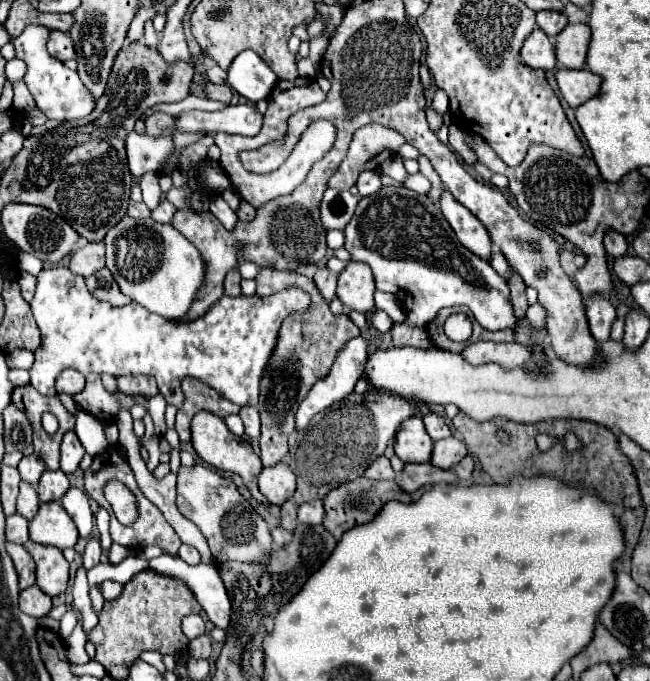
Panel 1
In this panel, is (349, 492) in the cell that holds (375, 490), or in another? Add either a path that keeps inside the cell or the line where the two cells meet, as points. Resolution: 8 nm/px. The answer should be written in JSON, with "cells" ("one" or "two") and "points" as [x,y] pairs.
{"cells":"one","points":[[362,496]]}

